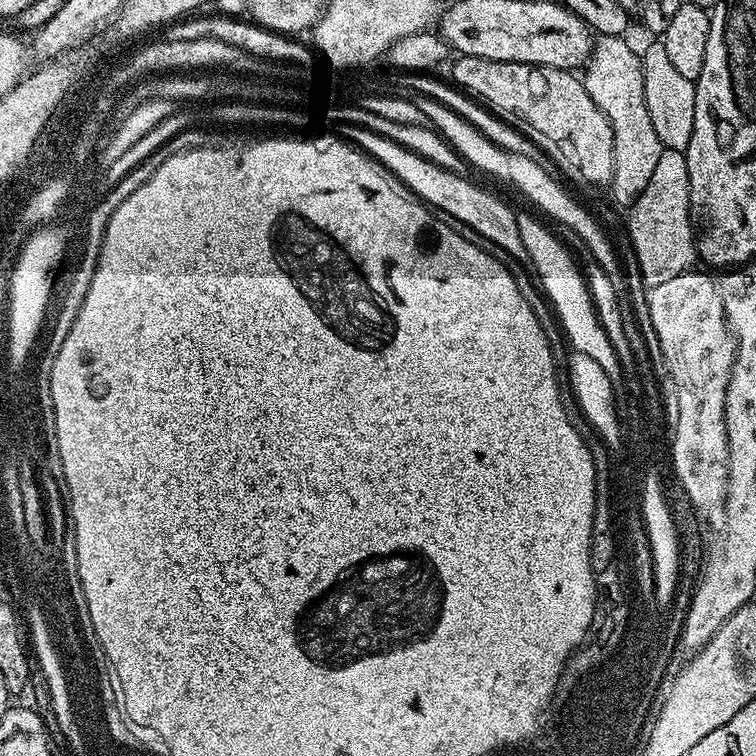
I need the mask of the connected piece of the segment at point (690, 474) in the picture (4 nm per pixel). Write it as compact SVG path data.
M689 270L678 274L678 278L670 278L667 282L662 282L659 286L647 289L648 308L650 312L650 322L654 326L654 332L658 336L658 344L661 346L662 356L665 359L665 366L669 372L669 377L674 382L674 388L679 399L679 419L677 430L673 434L673 440L670 451L670 463L676 471L675 479L686 490L686 494L690 498L690 502L696 508L696 511L705 517L712 516L721 511L726 498L726 490L728 489L728 439L726 438L726 390L728 383L732 377L732 364L736 361L736 340L732 336L731 330L728 328L728 319L724 313L722 306L722 298L720 297L720 285L715 279L711 280L707 276L709 273L696 272L697 270Z

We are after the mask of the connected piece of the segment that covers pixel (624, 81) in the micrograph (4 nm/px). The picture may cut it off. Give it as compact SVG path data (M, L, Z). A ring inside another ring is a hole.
M596 36L588 63L582 69L586 94L594 98L594 106L606 114L614 136L614 170L610 181L612 200L621 210L627 210L646 190L658 158L665 146L659 141L646 106L643 89L643 62L641 53L627 44L624 36Z

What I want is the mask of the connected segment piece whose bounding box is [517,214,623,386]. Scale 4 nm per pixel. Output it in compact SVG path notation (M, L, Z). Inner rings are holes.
M517 215L518 231L522 238L522 246L526 246L531 267L538 277L538 283L544 290L556 316L560 320L560 327L571 347L582 351L588 357L594 358L606 370L606 375L615 386L623 385L623 370L620 369L618 354L610 344L606 330L597 320L596 308L592 302L592 295L582 275L582 268L574 256L564 249L564 244L544 224L539 224L532 216Z

